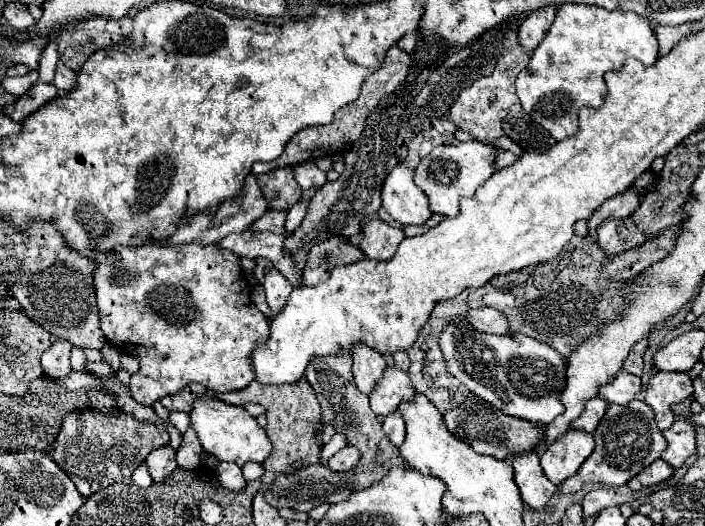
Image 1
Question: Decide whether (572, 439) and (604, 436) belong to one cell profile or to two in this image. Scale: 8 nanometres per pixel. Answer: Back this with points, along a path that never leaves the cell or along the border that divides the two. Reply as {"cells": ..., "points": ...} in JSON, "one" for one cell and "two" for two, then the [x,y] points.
{"cells":"two","points":[[558,487],[561,485],[561,482],[573,477],[581,469],[583,462],[593,453],[595,449],[593,435]]}

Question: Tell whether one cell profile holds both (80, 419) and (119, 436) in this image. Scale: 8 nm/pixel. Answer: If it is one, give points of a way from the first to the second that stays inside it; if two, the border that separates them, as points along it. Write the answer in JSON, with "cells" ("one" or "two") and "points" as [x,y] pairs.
{"cells":"one","points":[[100,429]]}

